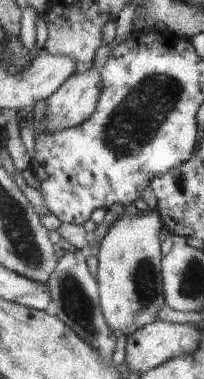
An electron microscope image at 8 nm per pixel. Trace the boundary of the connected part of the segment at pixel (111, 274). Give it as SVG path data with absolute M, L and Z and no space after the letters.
M159 210L143 212L135 216L123 215L115 221L96 251L100 266L98 280L101 286L103 310L111 328L122 330L128 336L159 319L161 310L168 304L166 297L166 278L163 264L163 237L161 229L165 227Z

